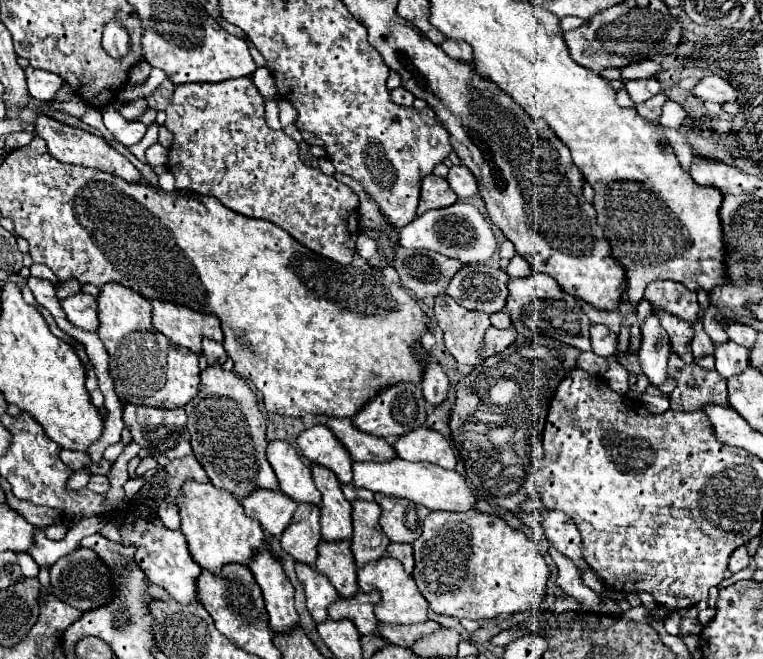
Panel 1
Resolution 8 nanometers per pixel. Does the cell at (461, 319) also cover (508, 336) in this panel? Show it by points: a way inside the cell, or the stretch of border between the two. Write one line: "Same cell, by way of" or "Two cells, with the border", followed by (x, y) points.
Two cells, with the border (485, 359), (482, 351), (485, 348), (484, 336), (488, 328), (491, 325), (497, 329), (512, 327)

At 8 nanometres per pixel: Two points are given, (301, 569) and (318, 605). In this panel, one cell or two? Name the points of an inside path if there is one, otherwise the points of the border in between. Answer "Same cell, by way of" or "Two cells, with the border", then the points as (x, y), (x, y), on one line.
Same cell, by way of (311, 586)

